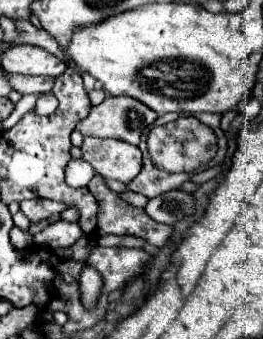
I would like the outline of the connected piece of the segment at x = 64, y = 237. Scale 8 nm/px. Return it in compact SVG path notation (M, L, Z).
M54 221L34 235L34 243L50 245L50 249L62 249L74 245L82 237L82 229L78 223Z

